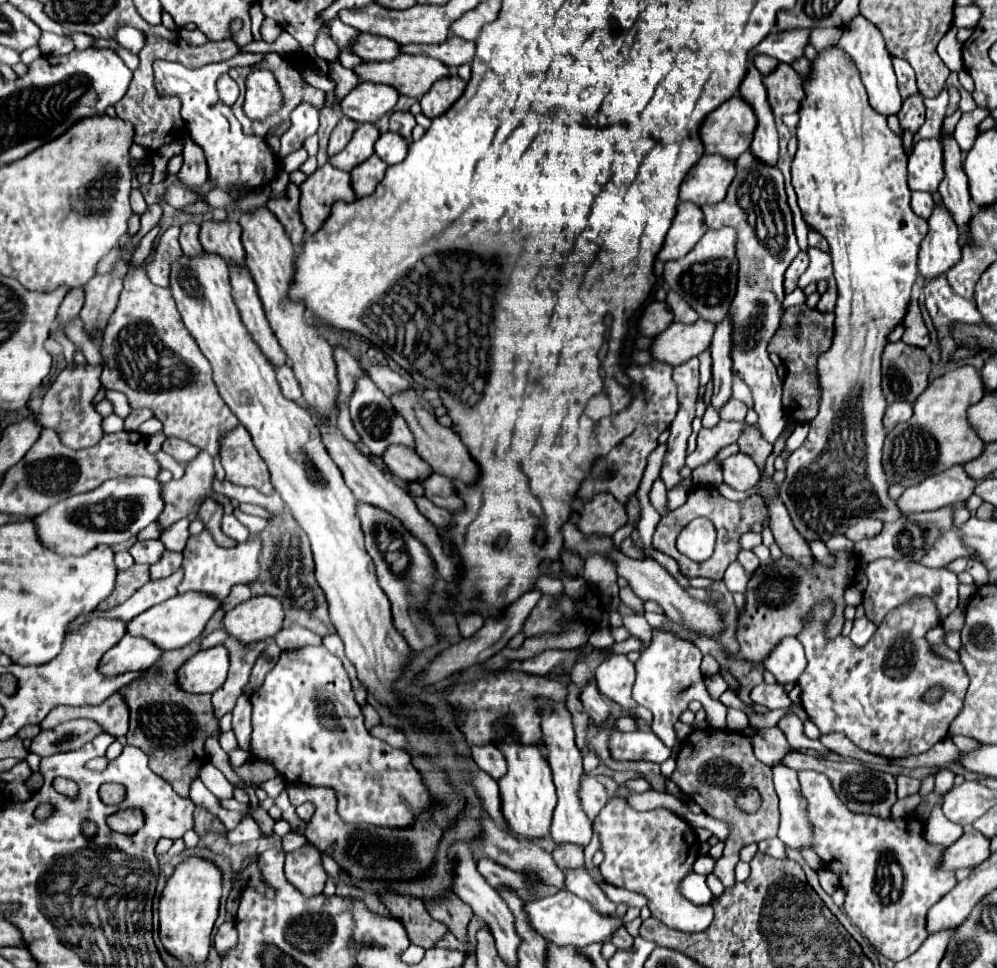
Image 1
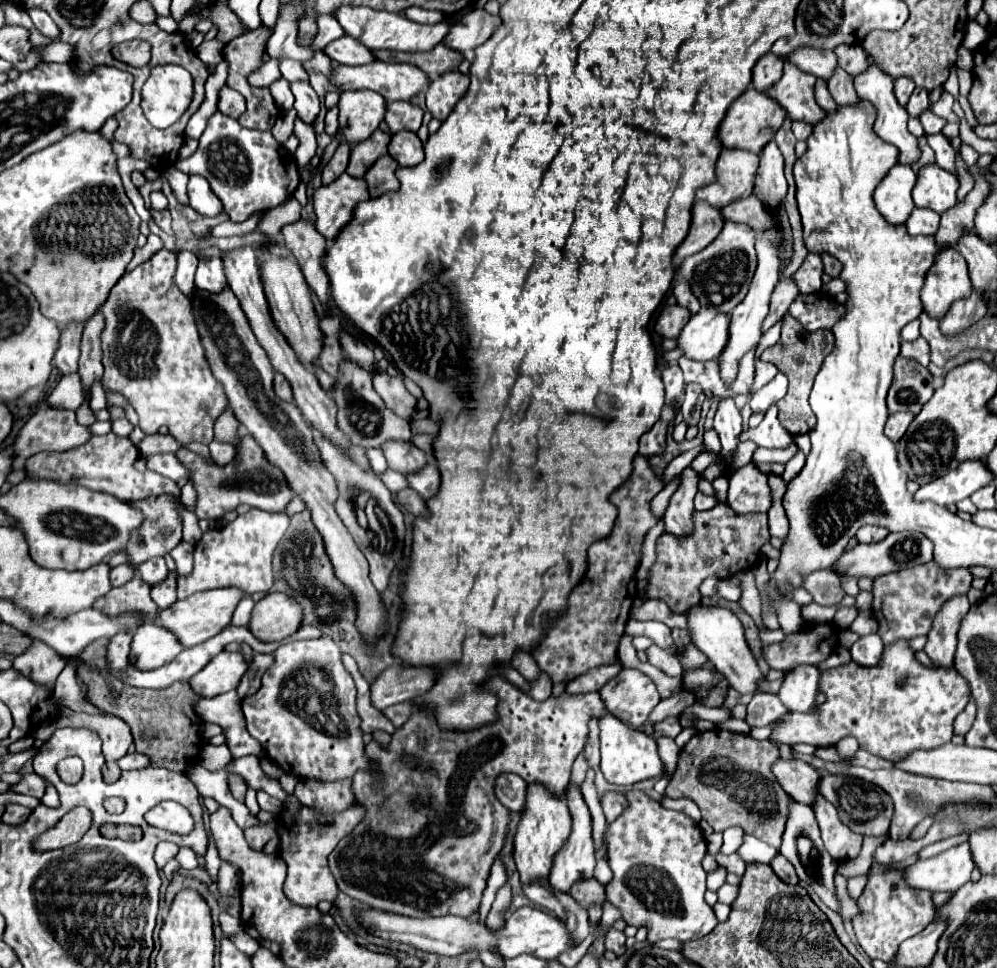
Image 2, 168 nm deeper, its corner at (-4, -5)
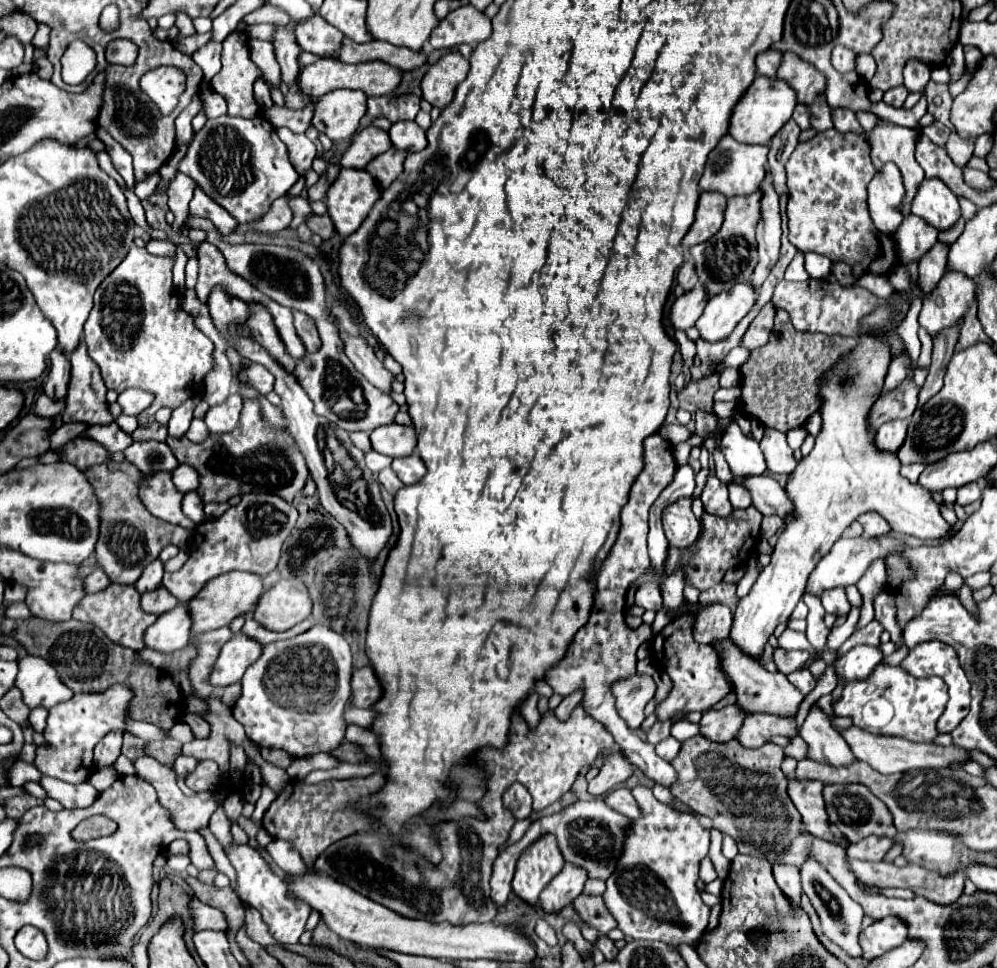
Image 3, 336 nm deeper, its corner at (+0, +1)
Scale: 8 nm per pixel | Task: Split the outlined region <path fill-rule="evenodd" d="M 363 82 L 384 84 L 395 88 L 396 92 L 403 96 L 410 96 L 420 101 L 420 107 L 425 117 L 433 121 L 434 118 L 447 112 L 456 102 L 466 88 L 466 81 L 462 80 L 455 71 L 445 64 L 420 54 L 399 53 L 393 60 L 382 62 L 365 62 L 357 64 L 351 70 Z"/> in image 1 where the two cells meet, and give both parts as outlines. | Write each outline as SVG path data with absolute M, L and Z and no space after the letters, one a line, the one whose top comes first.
M399 53L393 60L382 62L365 62L357 64L351 70L359 77L359 80L363 82L373 82L375 84L384 84L389 87L395 88L396 92L403 96L410 96L420 100L420 98L429 90L437 80L444 76L449 76L452 71L450 67L445 64L430 58L429 56L423 56L420 54L402 54Z
M455 71L435 82L420 98L420 107L425 117L433 121L434 118L447 112L466 88L466 81L462 80Z

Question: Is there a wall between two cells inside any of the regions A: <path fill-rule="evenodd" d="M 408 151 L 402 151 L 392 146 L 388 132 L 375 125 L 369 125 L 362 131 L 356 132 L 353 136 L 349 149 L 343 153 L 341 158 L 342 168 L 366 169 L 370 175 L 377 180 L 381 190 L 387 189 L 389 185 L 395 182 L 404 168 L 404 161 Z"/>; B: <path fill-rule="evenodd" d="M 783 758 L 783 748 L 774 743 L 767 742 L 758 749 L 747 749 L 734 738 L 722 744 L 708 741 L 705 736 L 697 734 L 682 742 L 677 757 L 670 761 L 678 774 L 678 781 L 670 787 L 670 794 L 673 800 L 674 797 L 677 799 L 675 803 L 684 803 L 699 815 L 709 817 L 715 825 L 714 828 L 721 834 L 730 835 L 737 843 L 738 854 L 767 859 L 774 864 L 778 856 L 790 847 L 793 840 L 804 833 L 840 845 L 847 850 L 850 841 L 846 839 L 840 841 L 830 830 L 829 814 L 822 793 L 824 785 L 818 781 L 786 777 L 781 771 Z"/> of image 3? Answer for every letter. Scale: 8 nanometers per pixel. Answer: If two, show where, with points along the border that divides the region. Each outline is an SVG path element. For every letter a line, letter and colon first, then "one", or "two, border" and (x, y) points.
A: two, border (392, 146), (374, 158), (365, 168)
B: two, border (788, 778), (787, 794), (801, 817), (801, 825), (805, 832)

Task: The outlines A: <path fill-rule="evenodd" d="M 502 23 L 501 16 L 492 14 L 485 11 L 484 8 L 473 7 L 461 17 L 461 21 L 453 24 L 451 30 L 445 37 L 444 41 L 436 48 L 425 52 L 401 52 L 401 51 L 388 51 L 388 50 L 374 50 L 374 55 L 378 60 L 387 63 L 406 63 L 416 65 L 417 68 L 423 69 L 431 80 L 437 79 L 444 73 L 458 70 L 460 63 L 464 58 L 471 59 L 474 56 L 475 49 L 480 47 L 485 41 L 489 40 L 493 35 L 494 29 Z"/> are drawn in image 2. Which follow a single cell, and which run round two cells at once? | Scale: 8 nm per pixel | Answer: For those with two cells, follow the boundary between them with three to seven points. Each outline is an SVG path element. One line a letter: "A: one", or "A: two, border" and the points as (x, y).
A: two, border (442, 43), (454, 48), (464, 57)

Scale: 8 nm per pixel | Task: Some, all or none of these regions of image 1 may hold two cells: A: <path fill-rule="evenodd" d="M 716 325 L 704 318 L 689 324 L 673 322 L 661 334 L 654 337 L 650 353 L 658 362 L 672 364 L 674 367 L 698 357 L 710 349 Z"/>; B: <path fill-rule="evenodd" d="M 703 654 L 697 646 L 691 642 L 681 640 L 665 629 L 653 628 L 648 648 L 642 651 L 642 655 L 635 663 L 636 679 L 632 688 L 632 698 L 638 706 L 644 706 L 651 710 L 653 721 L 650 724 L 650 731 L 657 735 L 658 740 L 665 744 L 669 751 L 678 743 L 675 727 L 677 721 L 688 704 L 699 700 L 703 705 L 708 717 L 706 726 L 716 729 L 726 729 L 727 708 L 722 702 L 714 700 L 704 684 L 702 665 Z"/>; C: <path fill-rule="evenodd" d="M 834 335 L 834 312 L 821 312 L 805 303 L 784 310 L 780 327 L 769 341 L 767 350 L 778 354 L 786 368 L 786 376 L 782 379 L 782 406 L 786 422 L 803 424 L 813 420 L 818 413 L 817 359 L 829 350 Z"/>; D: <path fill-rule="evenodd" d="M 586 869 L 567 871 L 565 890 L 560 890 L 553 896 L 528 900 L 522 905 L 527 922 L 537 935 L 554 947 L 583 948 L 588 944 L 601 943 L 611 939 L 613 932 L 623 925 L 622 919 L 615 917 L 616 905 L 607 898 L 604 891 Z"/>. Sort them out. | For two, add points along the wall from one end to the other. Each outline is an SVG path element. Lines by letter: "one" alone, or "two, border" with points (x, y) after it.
A: one
B: one
C: one
D: two, border (565, 889), (584, 899), (594, 910), (603, 915), (614, 915)

